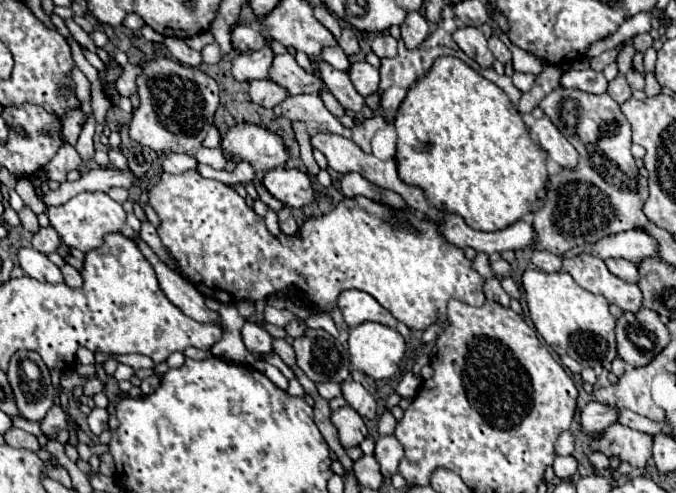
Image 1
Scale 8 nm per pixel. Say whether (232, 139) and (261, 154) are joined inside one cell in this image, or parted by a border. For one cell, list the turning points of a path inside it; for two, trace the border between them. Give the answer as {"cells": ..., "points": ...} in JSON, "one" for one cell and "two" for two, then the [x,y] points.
{"cells":"one","points":[[247,148]]}

